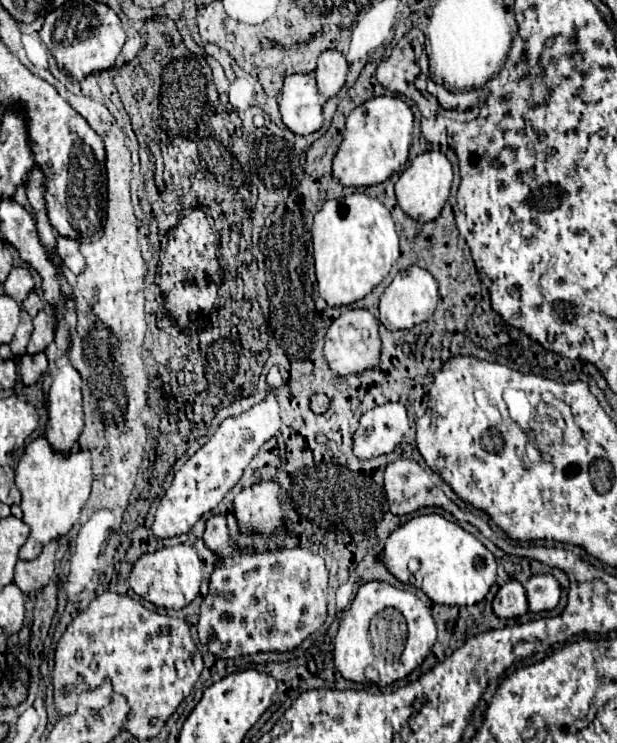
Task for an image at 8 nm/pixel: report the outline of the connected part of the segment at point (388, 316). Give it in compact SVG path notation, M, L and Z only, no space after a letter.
M411 266L403 274L397 274L393 278L393 282L385 288L385 292L381 296L381 304L379 304L379 310L381 310L379 320L387 330L413 328L415 324L421 324L433 316L437 300L439 300L437 280L427 270L423 270L419 266Z

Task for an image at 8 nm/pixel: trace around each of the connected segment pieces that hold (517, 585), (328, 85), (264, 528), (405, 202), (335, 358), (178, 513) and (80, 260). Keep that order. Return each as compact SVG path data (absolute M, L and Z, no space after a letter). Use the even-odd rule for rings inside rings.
M509 580L503 584L493 600L493 612L499 618L517 618L529 610L527 606L527 592L521 582Z
M327 50L319 56L317 68L315 68L315 78L317 78L317 90L323 98L333 98L345 84L349 72L349 64L345 56L337 50Z
M261 482L243 488L235 496L235 518L243 532L281 532L283 512L277 500L279 486L275 482Z
M439 150L423 152L411 162L411 166L395 182L397 202L399 202L401 210L407 216L411 216L413 220L417 220L417 222L435 220L439 216L443 204L449 198L451 182L453 182L453 168L451 168L451 162L447 160L447 156L443 152L439 152Z
M349 308L339 318L333 320L325 336L325 358L337 376L347 376L351 372L367 370L379 362L381 340L377 328L379 320L365 308Z
M271 392L261 404L253 406L245 414L235 418L225 418L211 440L201 446L175 474L171 486L167 488L165 496L155 514L153 534L157 538L185 534L193 528L193 524L209 510L213 510L225 494L239 482L243 470L251 462L251 458L259 452L259 448L277 434L279 430L279 406L275 400L275 392Z
M59 236L57 238L57 252L59 252L59 258L61 258L63 266L67 266L75 276L79 276L85 270L85 258L81 256L77 240Z

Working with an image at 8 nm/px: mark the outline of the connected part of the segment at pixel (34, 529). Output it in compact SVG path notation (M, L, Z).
M37 438L25 448L23 458L15 468L15 484L23 496L23 522L31 528L25 546L19 550L21 560L35 560L49 540L57 540L73 528L73 524L79 520L83 504L91 494L91 482L93 474L89 452L79 450L71 454L57 454L51 450L45 438Z

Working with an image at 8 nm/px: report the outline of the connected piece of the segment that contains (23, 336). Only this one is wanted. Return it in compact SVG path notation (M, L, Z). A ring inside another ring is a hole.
M23 308L23 310L21 310L19 328L17 328L17 332L15 332L13 342L9 344L13 354L25 354L25 346L27 346L27 342L29 342L31 332L33 332L33 318L31 318L31 316L25 312L25 308Z

